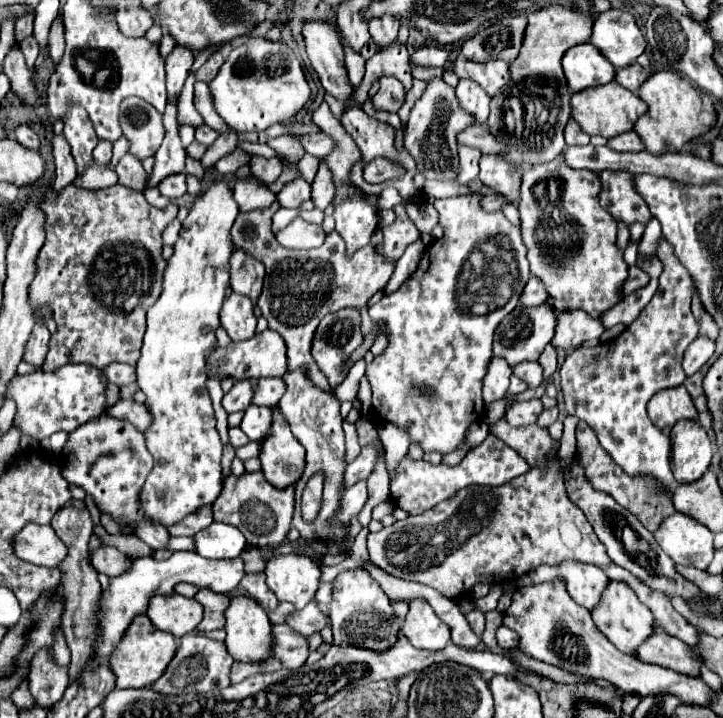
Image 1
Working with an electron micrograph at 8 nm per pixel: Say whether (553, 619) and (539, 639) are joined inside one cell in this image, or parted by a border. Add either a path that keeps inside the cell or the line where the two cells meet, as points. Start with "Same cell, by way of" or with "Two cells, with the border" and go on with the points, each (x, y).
Same cell, by way of (544, 629)

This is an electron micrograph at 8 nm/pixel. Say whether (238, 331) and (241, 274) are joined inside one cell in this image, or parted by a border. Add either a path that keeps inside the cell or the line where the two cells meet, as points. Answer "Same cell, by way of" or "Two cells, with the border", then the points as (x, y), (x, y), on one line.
Two cells, with the border (231, 290), (234, 290), (237, 294), (249, 297), (250, 301), (252, 301), (253, 304), (255, 304)

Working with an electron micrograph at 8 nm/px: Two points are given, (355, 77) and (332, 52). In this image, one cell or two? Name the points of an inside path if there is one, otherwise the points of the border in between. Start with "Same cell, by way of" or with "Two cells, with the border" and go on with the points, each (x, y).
Two cells, with the border (339, 36), (340, 43), (344, 48), (345, 66), (348, 74), (348, 79), (353, 83), (353, 86), (355, 88)

